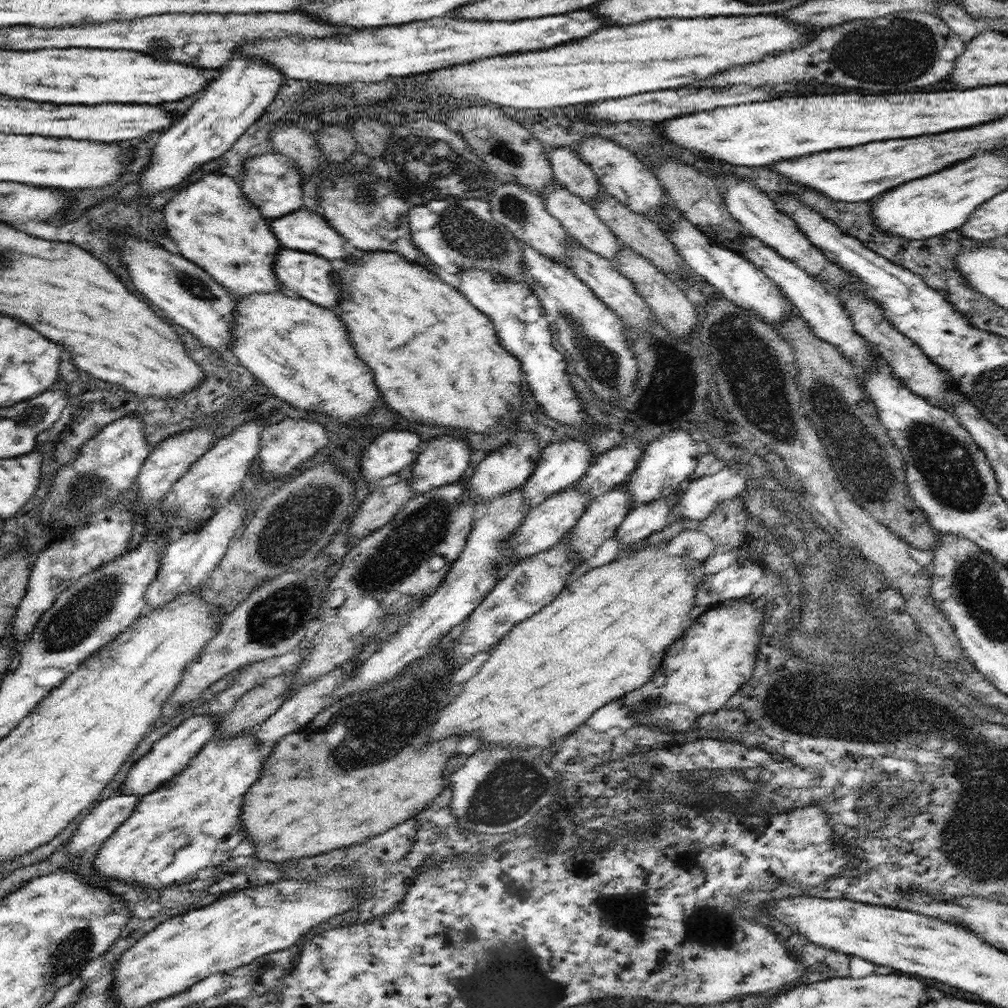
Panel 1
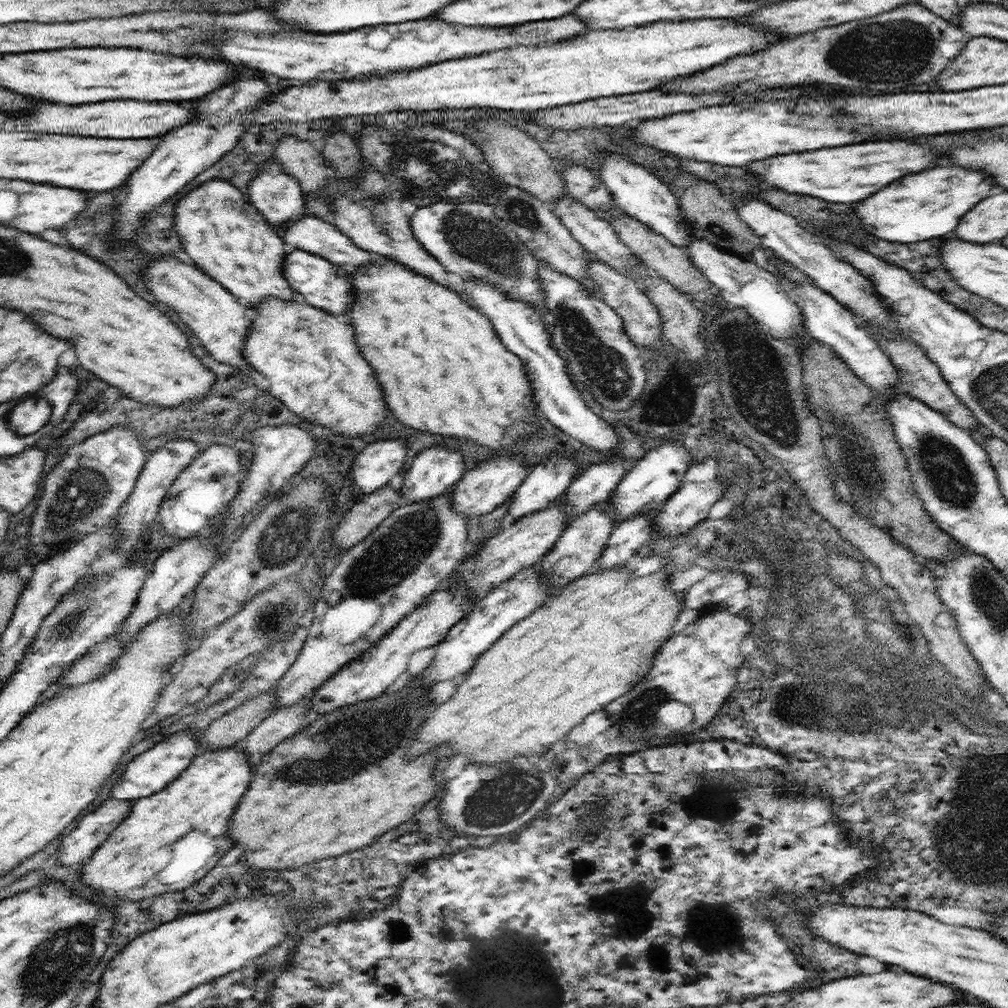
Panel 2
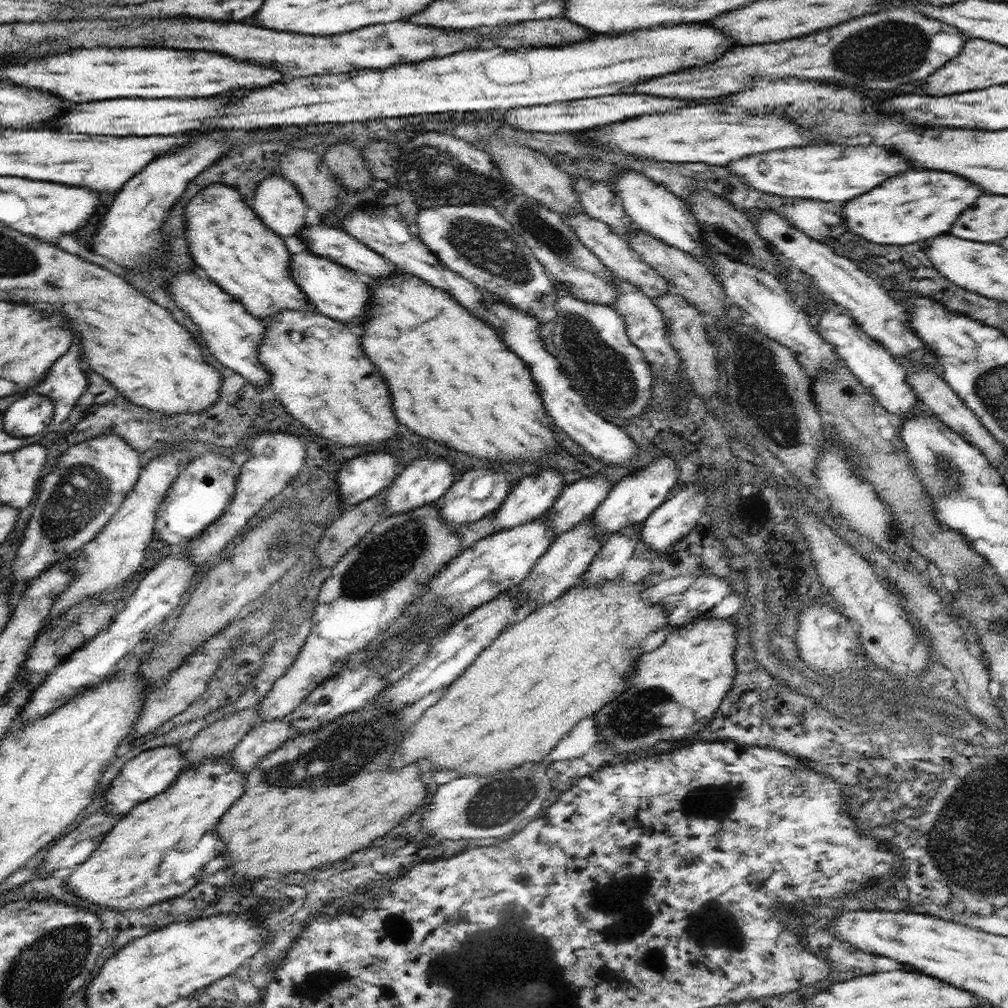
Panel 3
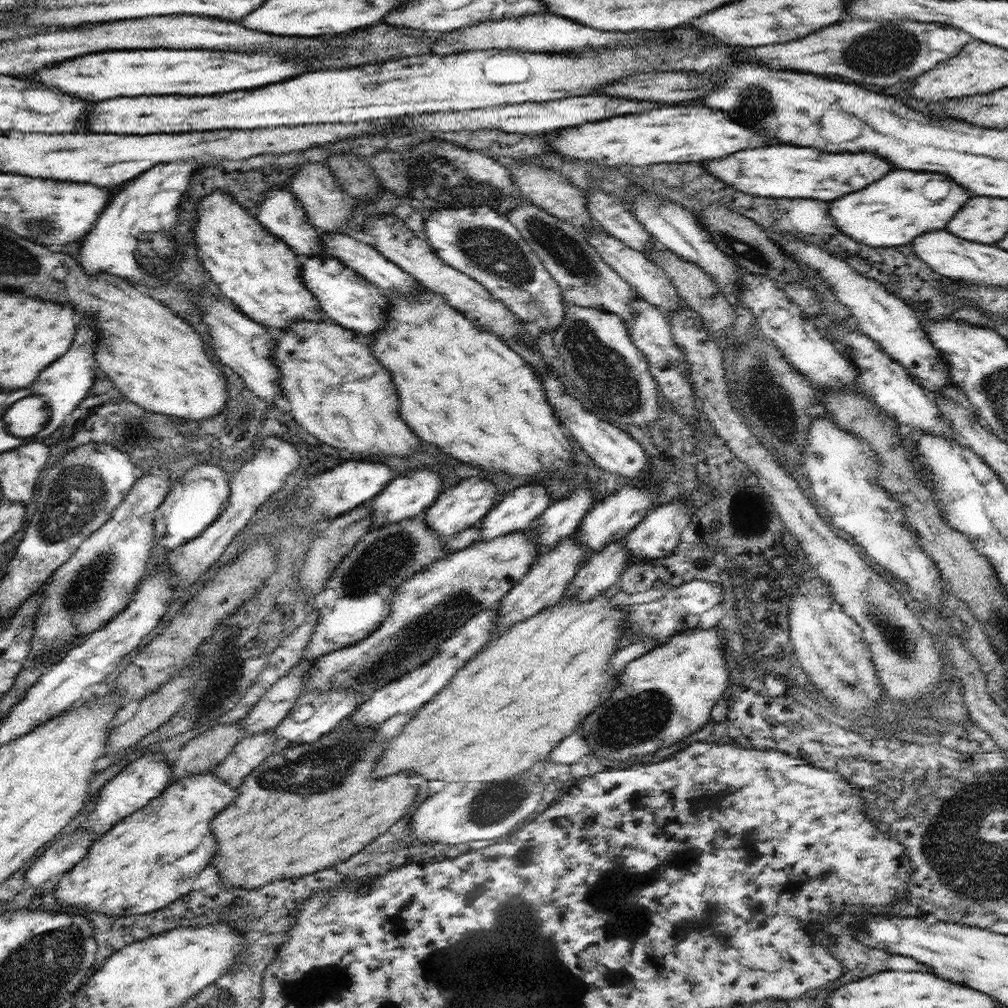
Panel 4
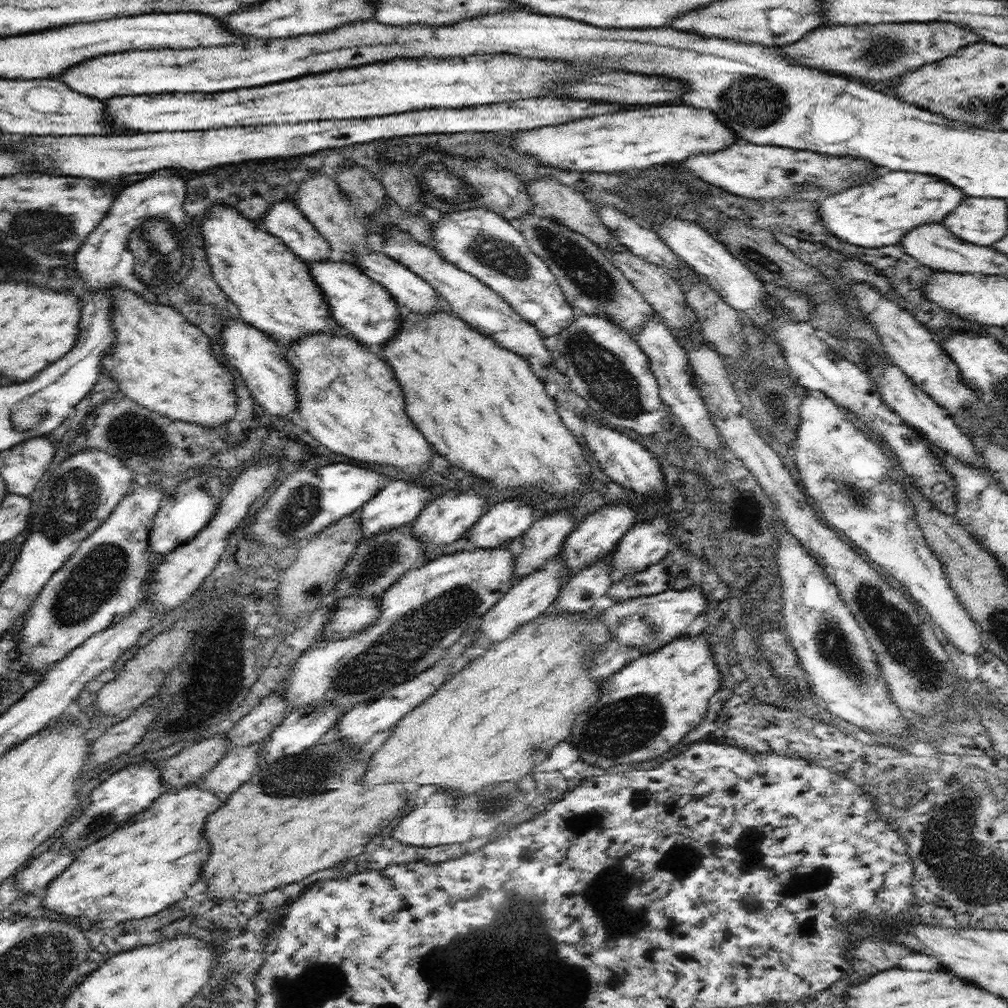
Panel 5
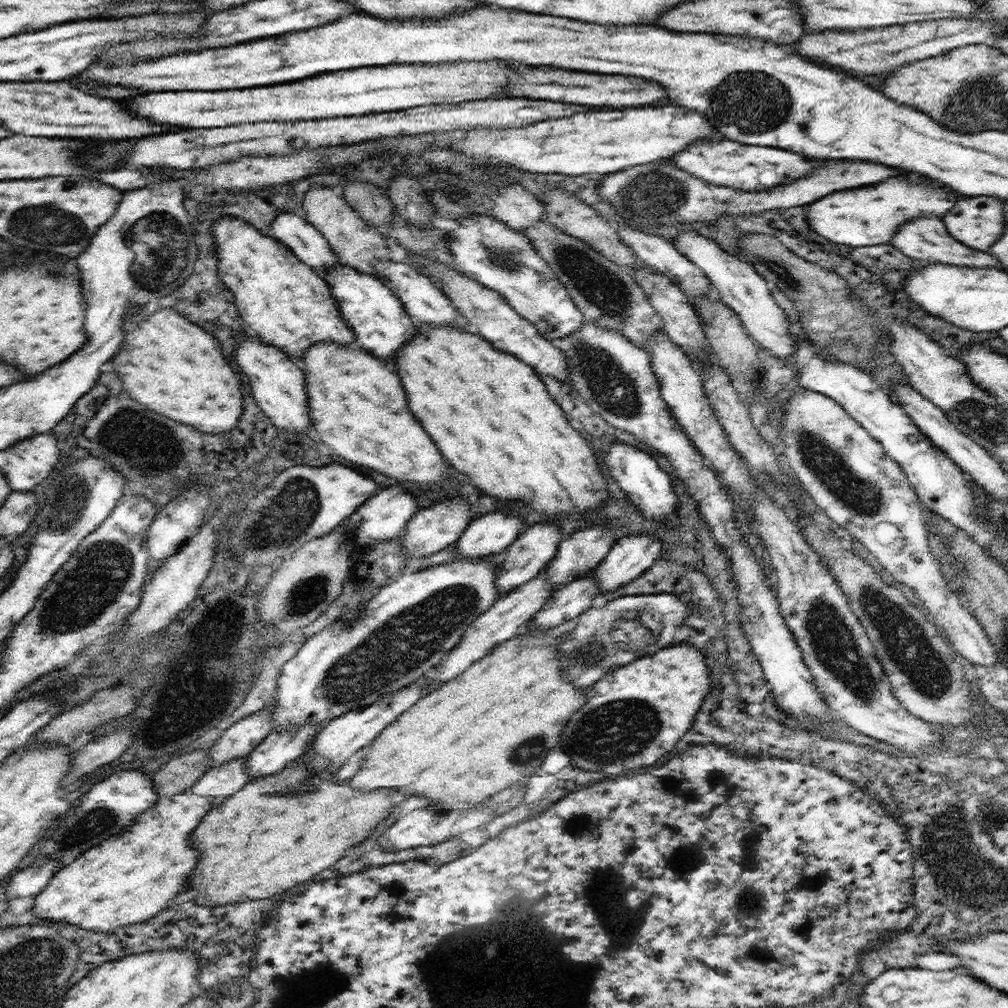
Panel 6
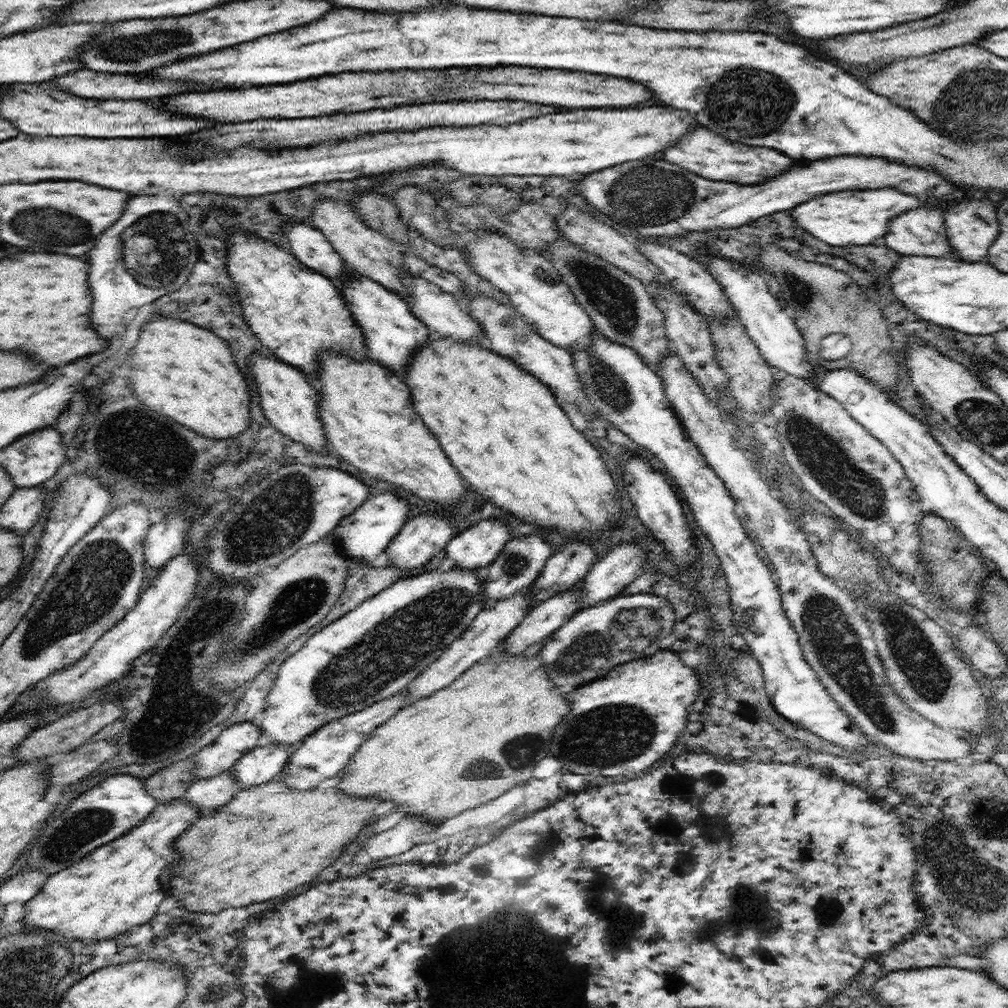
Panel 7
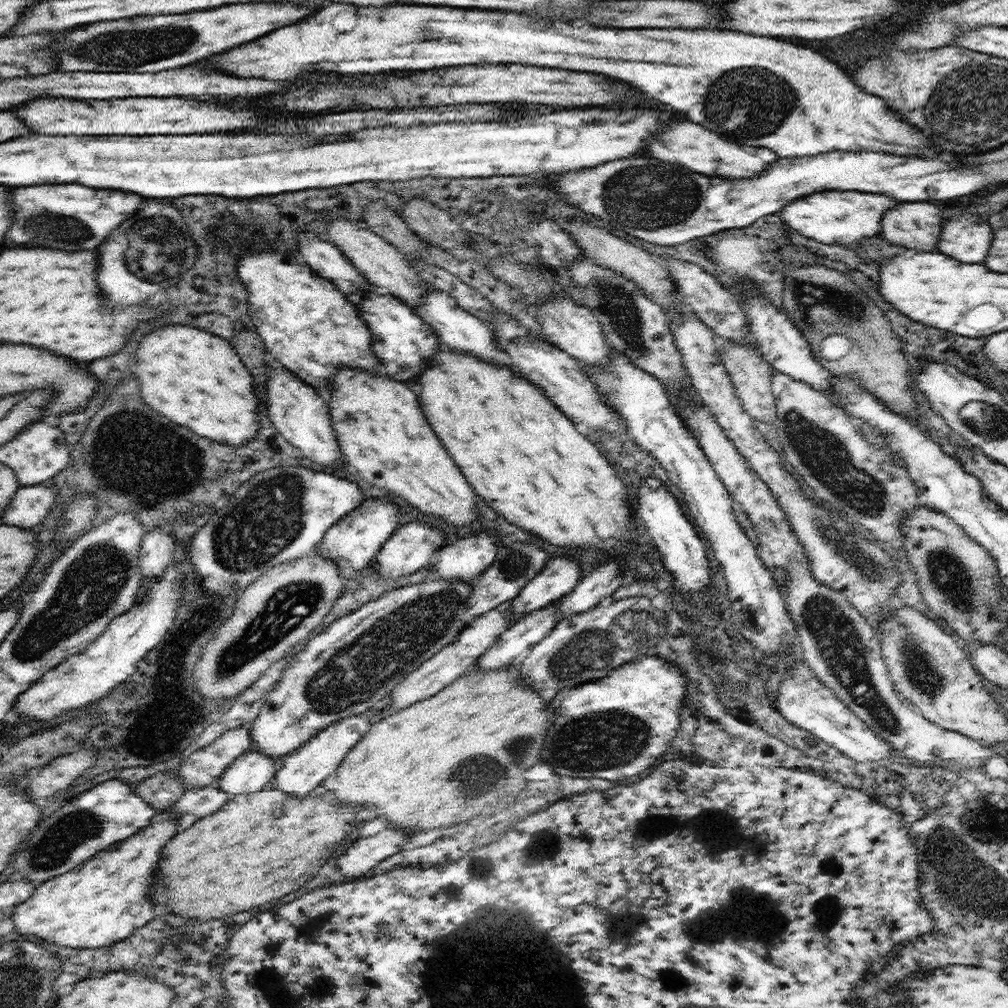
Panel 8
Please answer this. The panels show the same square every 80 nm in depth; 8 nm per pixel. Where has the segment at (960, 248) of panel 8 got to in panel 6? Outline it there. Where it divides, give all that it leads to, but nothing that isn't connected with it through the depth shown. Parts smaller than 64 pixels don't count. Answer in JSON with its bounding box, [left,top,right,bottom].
[944,196,1004,252]

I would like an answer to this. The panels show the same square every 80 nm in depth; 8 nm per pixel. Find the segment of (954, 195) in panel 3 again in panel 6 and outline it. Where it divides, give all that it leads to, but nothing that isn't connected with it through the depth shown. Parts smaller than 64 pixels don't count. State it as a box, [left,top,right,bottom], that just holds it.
[806,176,956,246]

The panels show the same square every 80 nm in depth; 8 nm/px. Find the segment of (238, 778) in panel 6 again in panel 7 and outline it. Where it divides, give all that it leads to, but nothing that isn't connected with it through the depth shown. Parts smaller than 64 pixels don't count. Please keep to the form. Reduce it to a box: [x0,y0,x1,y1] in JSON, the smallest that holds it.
[184,768,238,814]

